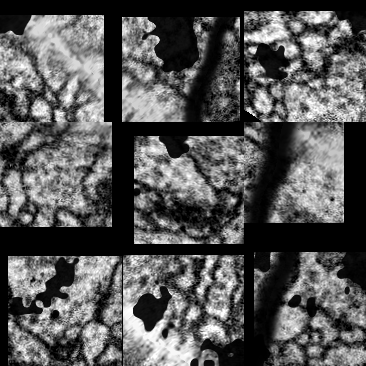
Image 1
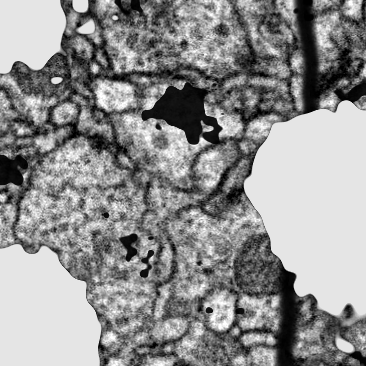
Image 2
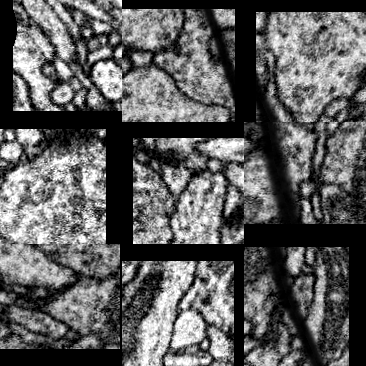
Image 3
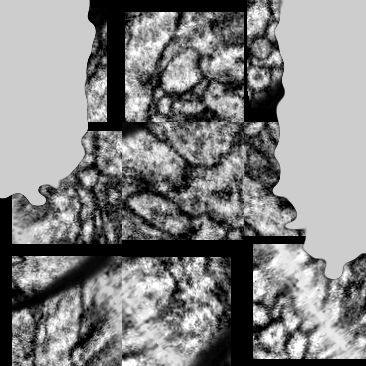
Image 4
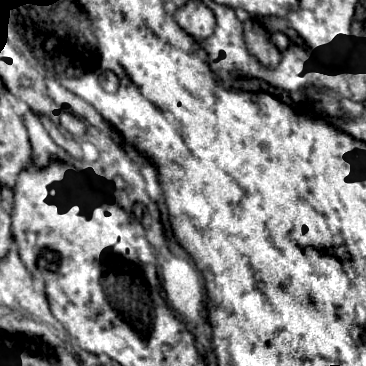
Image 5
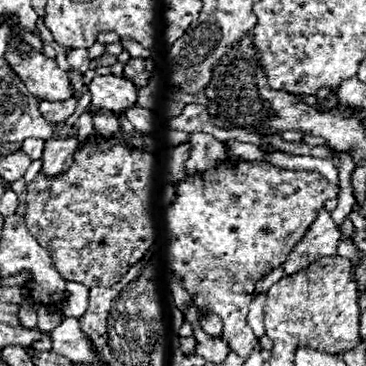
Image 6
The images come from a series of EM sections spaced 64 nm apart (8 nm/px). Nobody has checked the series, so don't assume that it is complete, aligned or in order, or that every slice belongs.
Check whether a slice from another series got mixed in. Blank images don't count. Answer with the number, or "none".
5

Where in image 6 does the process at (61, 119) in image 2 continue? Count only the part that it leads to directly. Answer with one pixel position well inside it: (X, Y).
(59, 112)

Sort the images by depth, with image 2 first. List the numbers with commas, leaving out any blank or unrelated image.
2, 4, 3, 1, 6

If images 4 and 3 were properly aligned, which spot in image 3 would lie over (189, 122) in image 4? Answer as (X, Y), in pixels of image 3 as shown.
(89, 245)

